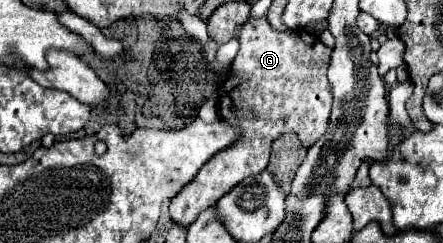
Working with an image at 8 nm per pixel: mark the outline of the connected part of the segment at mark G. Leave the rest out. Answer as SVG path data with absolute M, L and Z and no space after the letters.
M265 17L251 19L245 23L243 33L239 37L241 49L237 57L231 63L231 75L221 83L219 87L219 117L227 125L235 125L239 129L239 135L235 143L229 147L221 149L217 155L213 155L195 175L191 183L187 183L173 199L169 205L169 213L175 223L179 225L191 225L201 211L207 207L213 207L231 187L241 183L247 177L255 177L267 167L269 163L269 153L271 153L271 143L281 137L287 131L293 131L299 135L301 145L309 149L315 145L327 131L329 127L329 107L331 107L331 91L327 83L327 69L329 61L333 55L333 49L323 45L313 33L307 33L303 29L287 29L287 31L277 31L269 25Z

